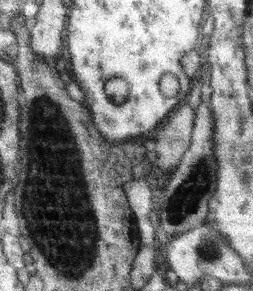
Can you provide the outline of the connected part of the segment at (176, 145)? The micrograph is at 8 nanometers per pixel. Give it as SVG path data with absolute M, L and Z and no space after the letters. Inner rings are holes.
M186 103L180 105L171 117L166 117L161 129L154 134L154 151L157 151L154 166L165 171L179 165L190 146L193 126L194 109Z

